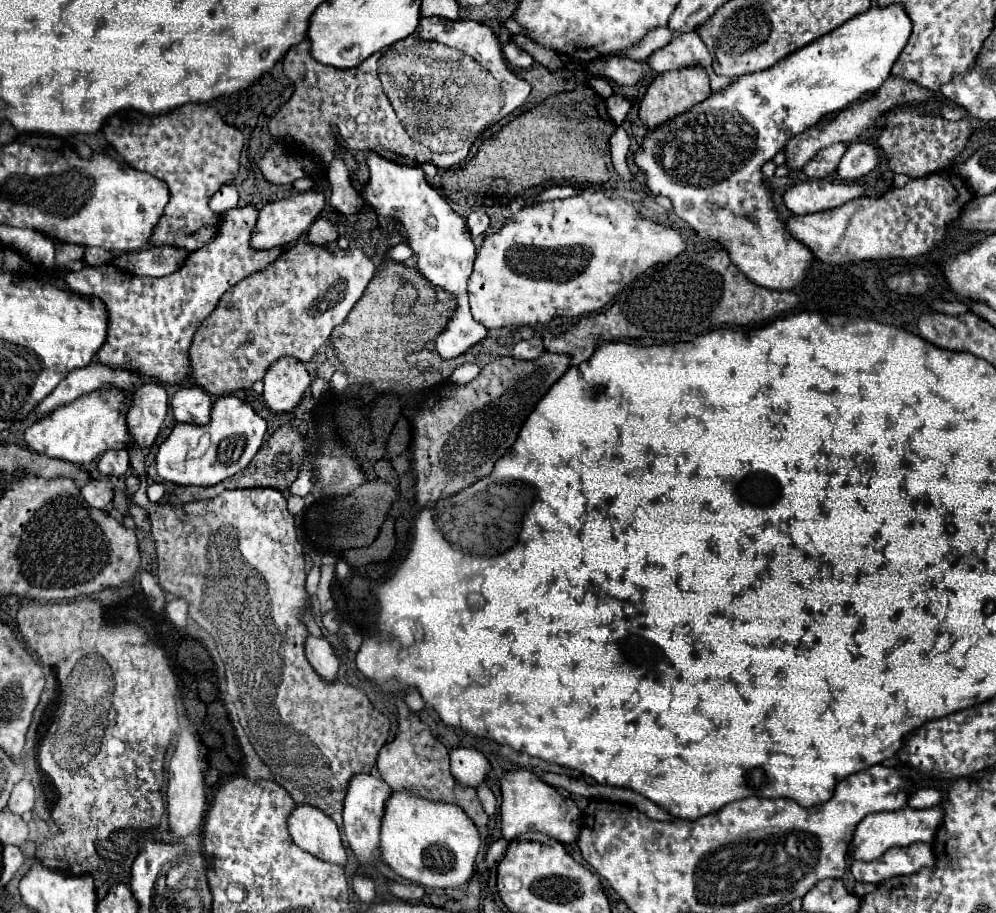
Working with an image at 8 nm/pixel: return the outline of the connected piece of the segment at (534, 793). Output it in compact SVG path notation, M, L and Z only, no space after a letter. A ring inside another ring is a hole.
M510 771L502 777L500 789L502 789L500 817L502 817L502 837L504 839L512 841L514 837L528 833L528 831L546 833L560 843L574 843L578 839L582 813L576 801L570 797L562 797L552 785L544 783L534 773Z

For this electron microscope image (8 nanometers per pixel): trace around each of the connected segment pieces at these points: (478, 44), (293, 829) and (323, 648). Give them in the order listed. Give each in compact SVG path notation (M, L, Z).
M422 17L420 25L418 25L418 35L422 39L414 35L414 41L424 41L426 39L426 41L436 41L436 43L444 43L448 47L454 47L454 49L470 55L480 67L484 67L484 73L492 75L492 79L496 81L496 85L500 85L500 89L504 89L504 105L500 105L500 113L496 113L496 121L500 121L502 117L506 117L508 113L512 113L514 109L518 109L528 99L530 85L526 81L518 79L514 75L514 71L506 65L506 61L502 57L500 43L498 43L496 35L490 31L488 25L478 23L478 21L470 21L470 19L448 21L448 19L442 19L442 17Z
M298 805L288 819L288 831L292 841L310 855L340 867L346 865L346 849L340 841L340 831L320 809L312 805Z
M308 637L306 641L306 659L314 667L314 671L324 679L324 681L336 681L338 679L338 659L326 641L326 637Z

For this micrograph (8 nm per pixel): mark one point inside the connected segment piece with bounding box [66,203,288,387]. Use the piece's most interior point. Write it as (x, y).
(152, 319)

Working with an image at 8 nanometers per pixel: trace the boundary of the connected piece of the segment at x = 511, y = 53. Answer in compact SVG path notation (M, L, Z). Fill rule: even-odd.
M508 43L504 47L504 57L506 57L506 61L508 61L508 65L512 69L526 69L526 67L530 67L534 63L534 59L526 51L516 47L514 43Z

